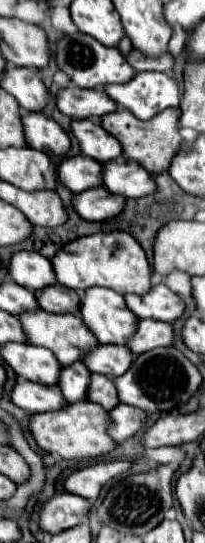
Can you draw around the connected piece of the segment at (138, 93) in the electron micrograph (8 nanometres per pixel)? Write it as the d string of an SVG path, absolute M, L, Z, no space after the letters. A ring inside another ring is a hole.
M138 72L126 84L104 86L104 92L140 120L180 104L180 82L166 72Z

